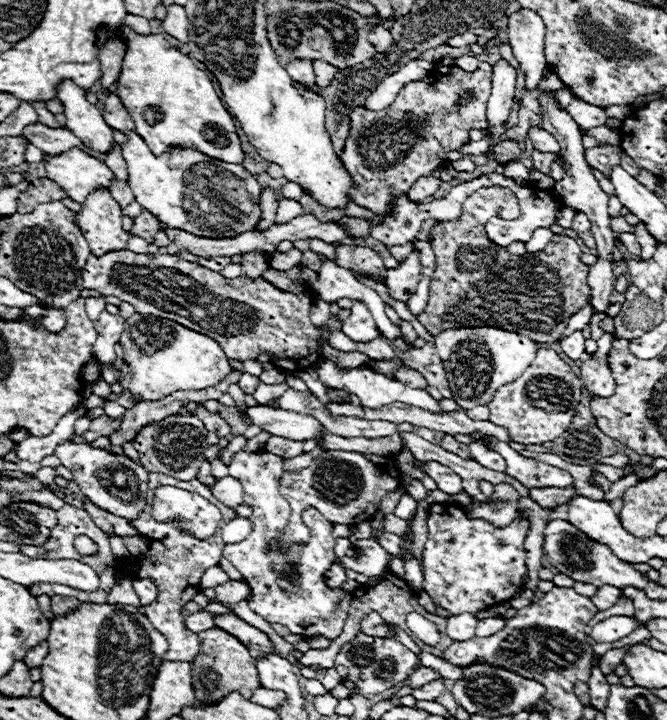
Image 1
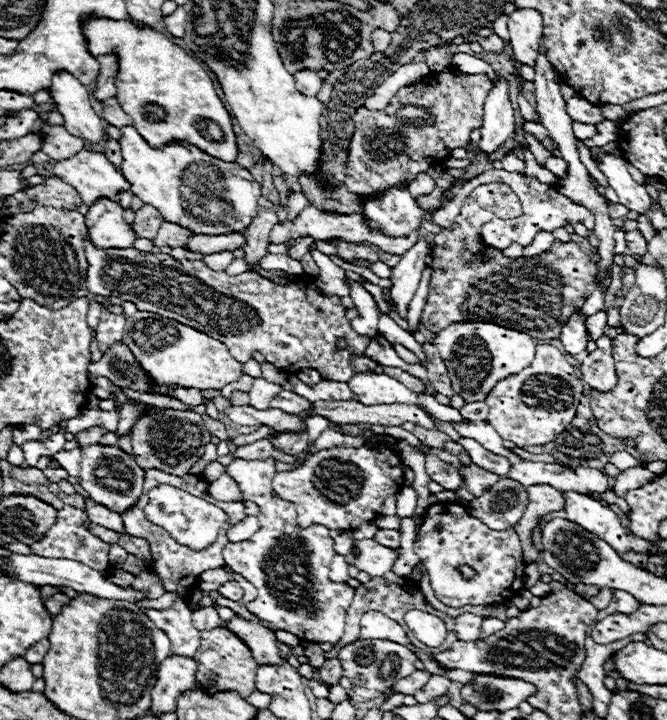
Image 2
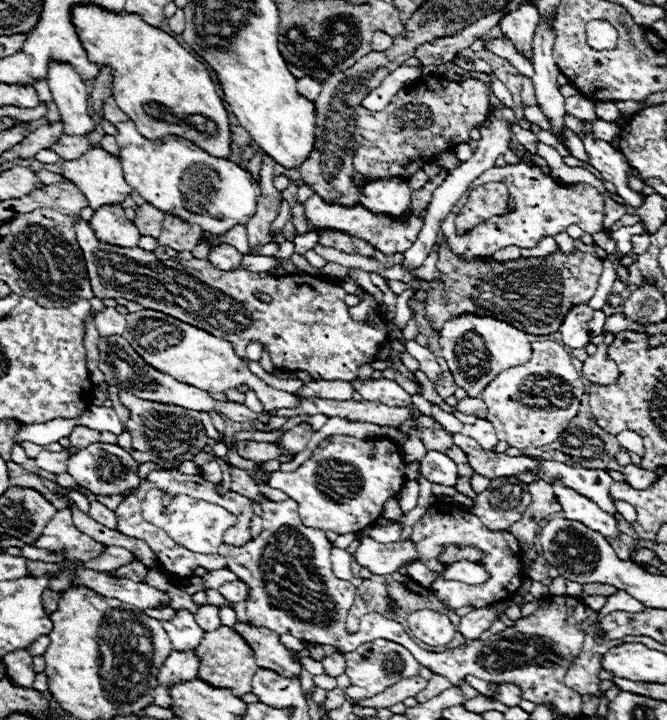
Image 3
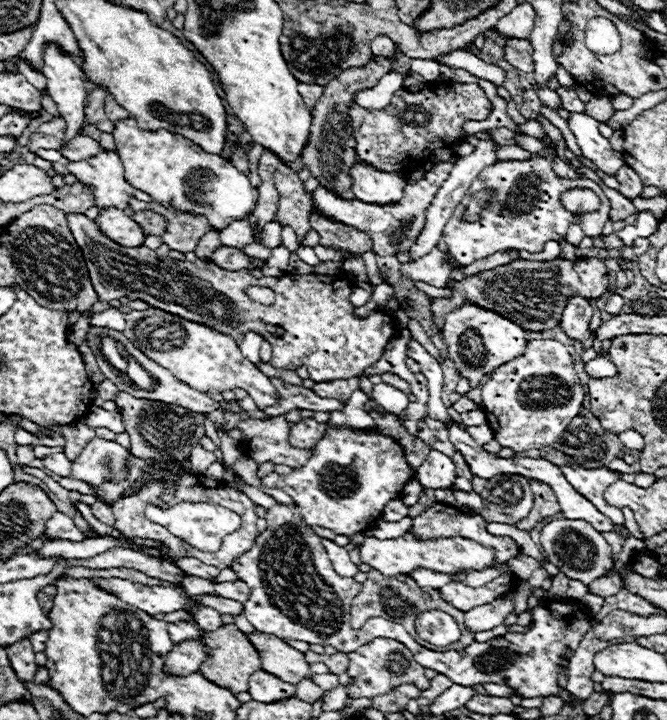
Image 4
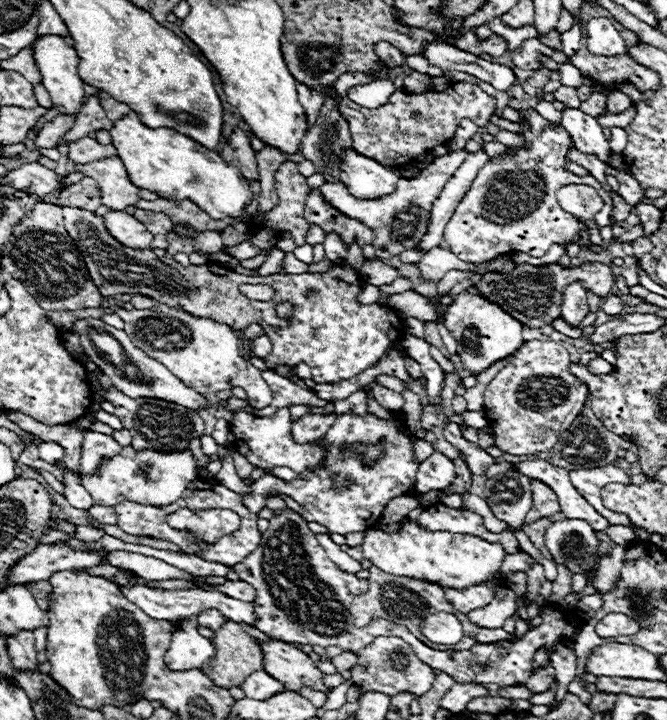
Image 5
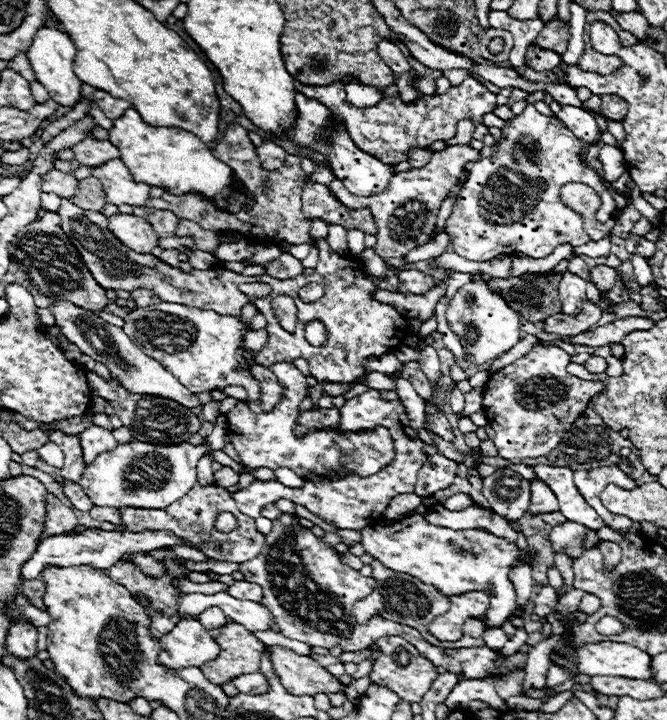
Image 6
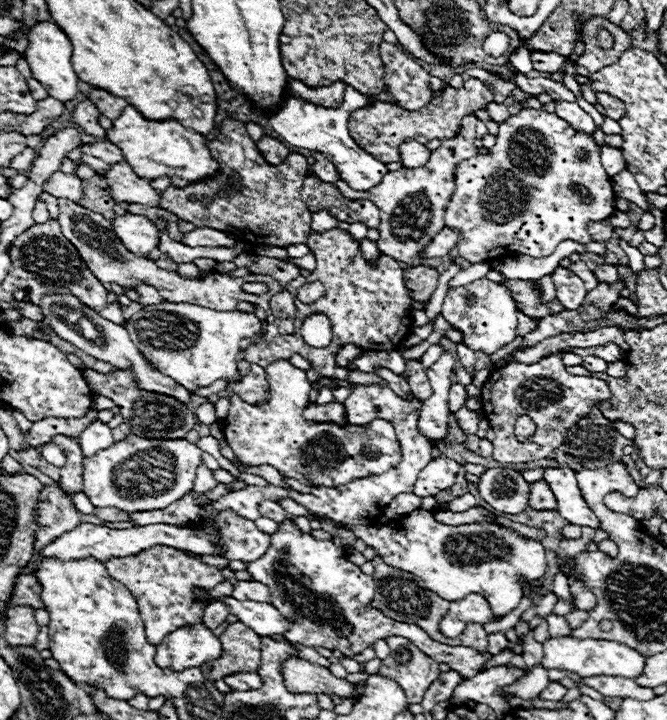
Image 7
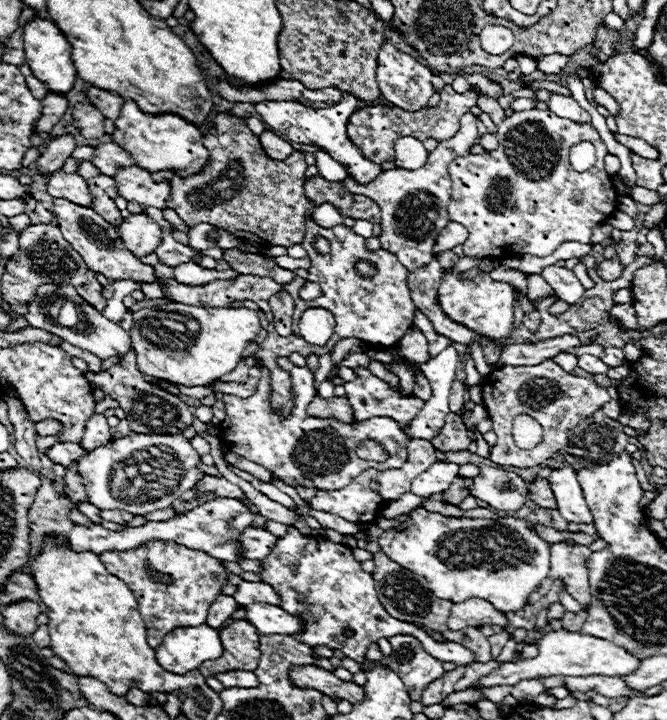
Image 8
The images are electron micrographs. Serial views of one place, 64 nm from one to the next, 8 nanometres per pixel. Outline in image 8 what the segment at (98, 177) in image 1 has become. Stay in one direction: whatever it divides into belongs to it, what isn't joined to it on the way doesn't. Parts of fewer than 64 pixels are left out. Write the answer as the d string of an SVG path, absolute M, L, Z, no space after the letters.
M128 166L128 168L118 168L116 174L112 176L116 182L116 194L122 196L124 200L136 200L138 204L154 206L154 208L164 208L170 184L160 182L156 184L152 180L150 172L144 172L142 168Z

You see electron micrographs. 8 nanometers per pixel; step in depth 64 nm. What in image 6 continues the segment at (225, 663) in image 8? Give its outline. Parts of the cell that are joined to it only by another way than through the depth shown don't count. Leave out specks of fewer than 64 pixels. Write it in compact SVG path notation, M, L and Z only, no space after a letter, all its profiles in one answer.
M224 624L216 642L220 646L218 658L200 668L204 676L212 680L212 684L222 686L226 682L232 682L240 674L258 672L264 644L256 640L256 636L248 632L242 624Z

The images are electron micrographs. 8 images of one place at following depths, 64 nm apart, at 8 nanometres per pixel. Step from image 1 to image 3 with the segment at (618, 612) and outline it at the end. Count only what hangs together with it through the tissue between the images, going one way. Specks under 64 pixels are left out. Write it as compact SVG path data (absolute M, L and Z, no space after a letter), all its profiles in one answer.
M618 590L616 594L608 596L608 604L598 612L598 620L602 620L608 612L614 612L614 610L624 610L624 612L642 612L646 606L640 604L636 598L632 598L630 594Z

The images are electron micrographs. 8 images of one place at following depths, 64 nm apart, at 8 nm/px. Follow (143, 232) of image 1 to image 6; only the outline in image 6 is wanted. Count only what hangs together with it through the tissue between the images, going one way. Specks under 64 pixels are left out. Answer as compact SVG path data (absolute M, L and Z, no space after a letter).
M124 206L120 208L120 212L144 218L154 228L156 236L174 236L174 230L178 226L178 218L172 212L160 212L152 208L132 208L132 206Z

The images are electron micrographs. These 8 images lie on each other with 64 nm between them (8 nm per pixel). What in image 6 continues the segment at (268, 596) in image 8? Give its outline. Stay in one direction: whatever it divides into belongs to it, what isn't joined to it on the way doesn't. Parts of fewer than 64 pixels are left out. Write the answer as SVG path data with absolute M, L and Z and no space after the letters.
M236 580L232 586L228 586L226 590L230 596L238 598L238 600L252 600L252 602L260 602L262 598L262 588L258 584L246 582L246 580Z

